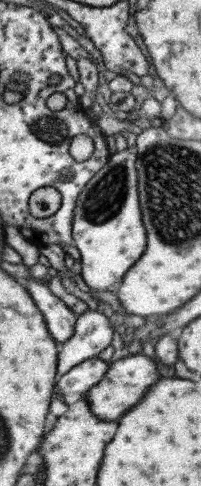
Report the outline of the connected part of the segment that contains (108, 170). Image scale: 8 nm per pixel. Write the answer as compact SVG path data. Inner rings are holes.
M134 147L109 155L107 163L98 169L77 196L73 214L71 214L70 237L79 252L80 262L77 272L83 283L94 292L114 292L114 288L123 278L124 273L145 251L145 229L141 225L141 215L137 199L137 176L134 161Z

